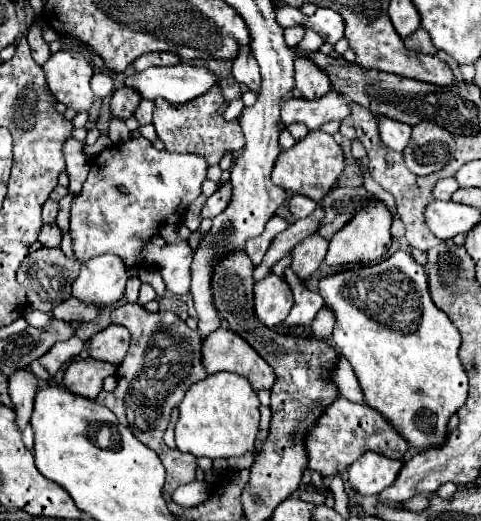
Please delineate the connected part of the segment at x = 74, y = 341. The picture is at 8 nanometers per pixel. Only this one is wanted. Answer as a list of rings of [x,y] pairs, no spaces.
[[[75,335],[75,337],[67,339],[67,341],[61,341],[61,343],[53,345],[53,347],[47,351],[47,355],[43,355],[43,357],[39,359],[39,363],[49,371],[51,377],[55,377],[57,371],[61,369],[61,365],[65,365],[71,357],[79,355],[81,351],[83,351],[83,341]]]

